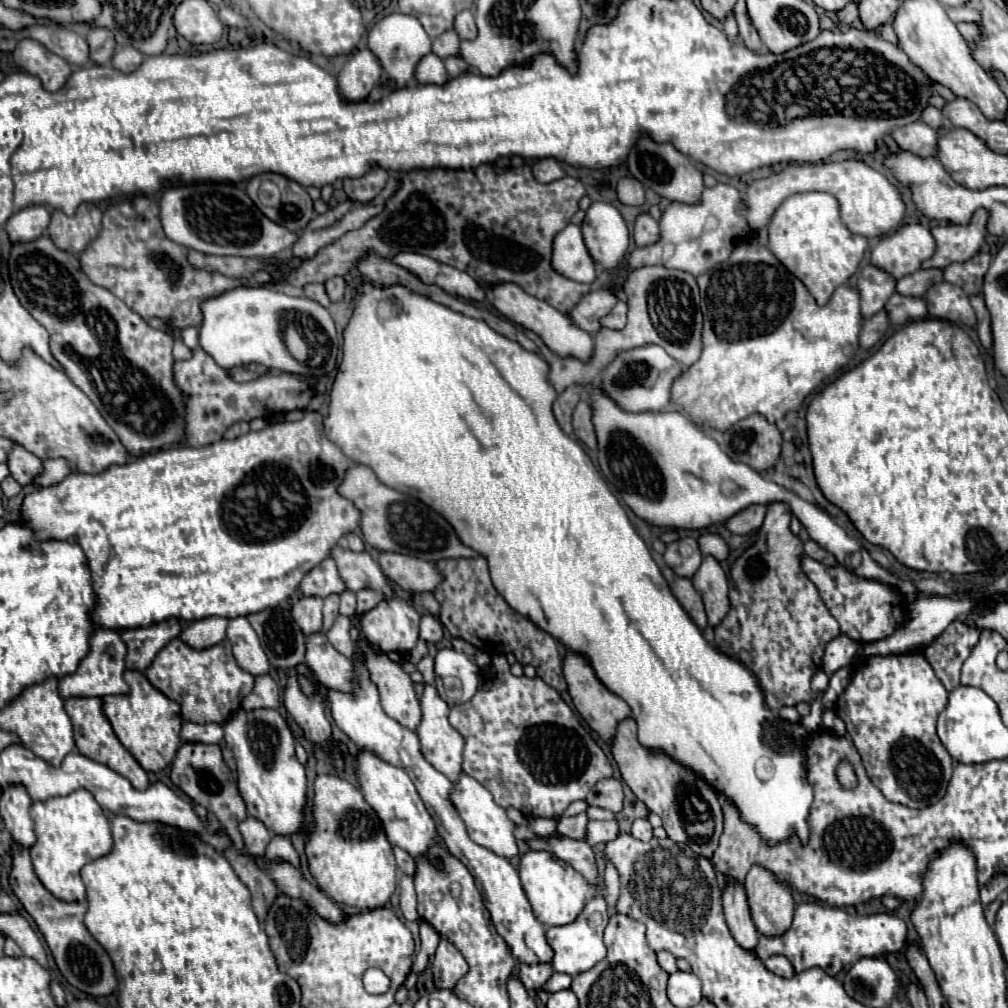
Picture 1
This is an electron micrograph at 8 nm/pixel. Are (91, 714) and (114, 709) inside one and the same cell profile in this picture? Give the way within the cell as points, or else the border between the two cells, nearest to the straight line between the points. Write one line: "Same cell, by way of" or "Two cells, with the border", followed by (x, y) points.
Two cells, with the border (101, 697), (102, 712), (112, 725), (118, 740), (136, 758), (140, 766), (151, 774)

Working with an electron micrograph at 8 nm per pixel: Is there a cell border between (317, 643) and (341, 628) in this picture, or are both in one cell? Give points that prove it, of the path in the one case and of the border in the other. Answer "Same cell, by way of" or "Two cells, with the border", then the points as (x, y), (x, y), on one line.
Two cells, with the border (325, 631), (329, 643), (332, 644), (332, 646), (336, 648), (338, 652), (340, 652), (340, 654), (343, 654), (344, 656), (351, 658)

